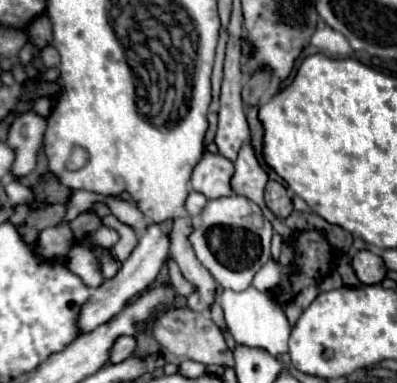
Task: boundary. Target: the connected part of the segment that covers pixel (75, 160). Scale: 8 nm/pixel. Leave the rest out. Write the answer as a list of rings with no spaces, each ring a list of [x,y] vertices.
[[[76,146],[74,150],[72,150],[72,154],[70,154],[70,160],[68,160],[68,168],[70,170],[78,170],[78,168],[82,168],[84,164],[86,164],[86,160],[88,160],[88,154],[86,154],[86,150],[82,150],[80,146]]]

